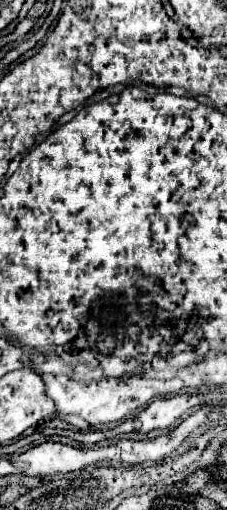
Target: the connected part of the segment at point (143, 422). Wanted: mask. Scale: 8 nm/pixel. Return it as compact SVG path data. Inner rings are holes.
M187 395L155 399L143 413L133 419L133 431L151 433L155 429L171 429L187 413Z

